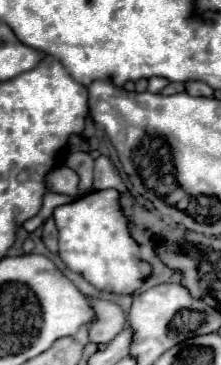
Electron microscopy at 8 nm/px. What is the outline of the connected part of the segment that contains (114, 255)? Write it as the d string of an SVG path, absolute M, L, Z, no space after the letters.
M117 190L91 192L71 204L55 208L53 218L59 230L59 256L69 270L77 270L89 284L101 292L133 294L151 274L151 264L141 258L139 244L129 236Z

